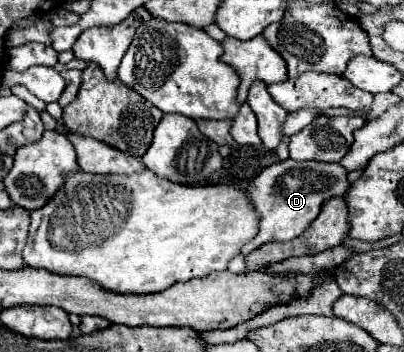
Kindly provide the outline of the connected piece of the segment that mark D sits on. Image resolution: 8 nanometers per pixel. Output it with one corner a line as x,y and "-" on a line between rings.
288,158
284,162
266,166
248,188
248,196
252,198
254,208
260,212
262,220
258,236
244,246
242,254
248,254
248,250
256,250
266,242
288,242
292,238
298,238
316,220
322,204
334,196
344,196
348,188
348,172
340,164
296,162

